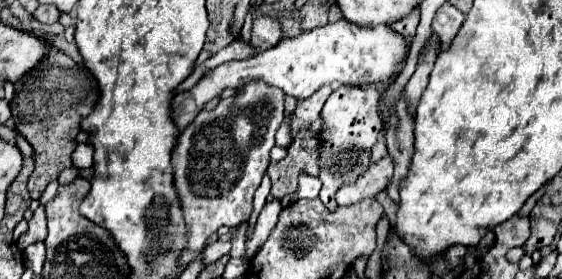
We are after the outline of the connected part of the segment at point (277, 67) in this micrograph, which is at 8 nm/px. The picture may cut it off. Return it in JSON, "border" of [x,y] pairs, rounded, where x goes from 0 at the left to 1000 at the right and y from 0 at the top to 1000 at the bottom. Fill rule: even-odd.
{"border":[[[605,72],[598,86],[580,86],[541,115],[530,136],[505,136],[495,165],[463,186],[441,215],[402,222],[381,251],[370,251],[370,265],[363,265],[342,323],[313,337],[306,373],[306,416],[313,452],[327,466],[370,358],[391,344],[391,330],[406,308],[423,315],[445,287],[470,287],[473,301],[495,308],[527,358],[552,351],[577,301],[673,301],[694,280],[705,251],[712,251],[722,208],[726,158],[690,93],[633,93],[626,79]]]}

